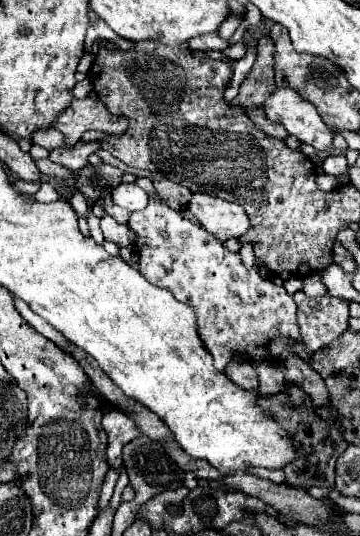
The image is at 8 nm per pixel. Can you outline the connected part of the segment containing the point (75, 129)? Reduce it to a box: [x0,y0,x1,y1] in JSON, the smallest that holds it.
[52,98,128,148]

